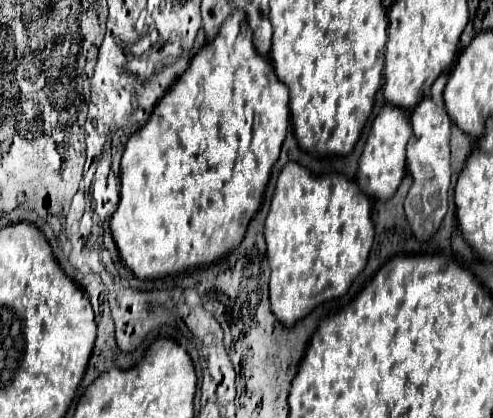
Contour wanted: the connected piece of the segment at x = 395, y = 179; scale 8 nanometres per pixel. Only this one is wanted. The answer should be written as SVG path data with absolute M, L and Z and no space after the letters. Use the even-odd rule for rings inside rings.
M383 104L379 114L371 122L371 130L365 142L365 150L359 158L359 170L357 170L357 184L359 188L371 196L387 200L391 194L395 194L397 186L401 184L401 178L405 176L405 146L411 138L411 124L407 112L403 108L395 108L393 104Z

